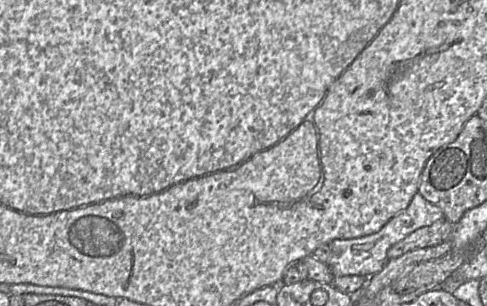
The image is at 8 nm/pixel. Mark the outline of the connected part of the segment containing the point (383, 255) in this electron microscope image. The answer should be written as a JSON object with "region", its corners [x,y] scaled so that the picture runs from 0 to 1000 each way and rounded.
{"region":[[[854,631],[840,673],[803,712],[776,758],[723,781],[690,781],[676,794],[680,840],[669,859],[688,905],[741,899],[762,905],[784,886],[797,853],[795,827],[813,794],[832,781],[856,748],[914,716],[908,683]]]}

